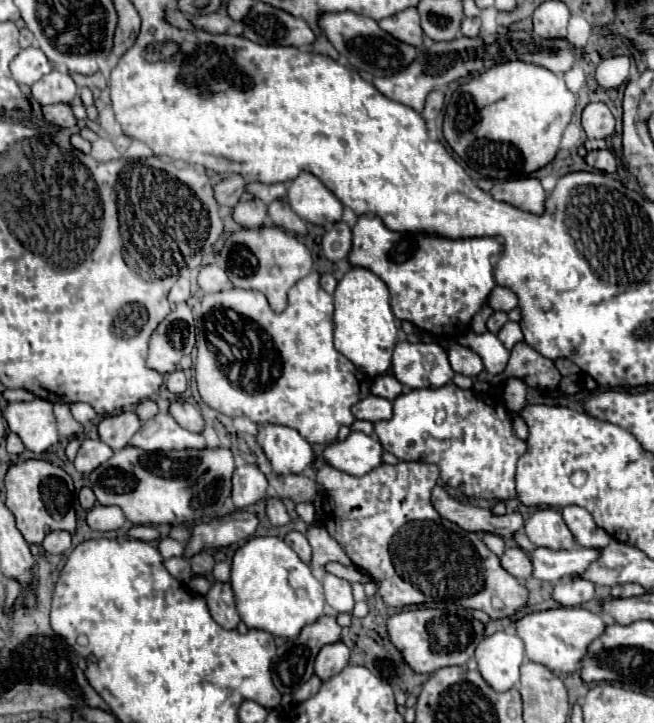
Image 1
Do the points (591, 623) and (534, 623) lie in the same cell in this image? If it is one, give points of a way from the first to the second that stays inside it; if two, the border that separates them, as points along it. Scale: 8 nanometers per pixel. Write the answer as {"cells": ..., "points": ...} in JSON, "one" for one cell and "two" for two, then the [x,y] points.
{"cells":"one","points":[[571,629],[539,618]]}

